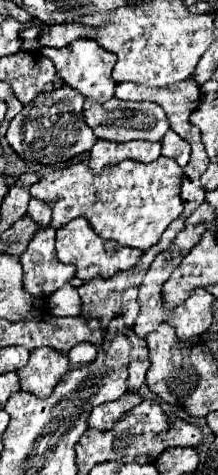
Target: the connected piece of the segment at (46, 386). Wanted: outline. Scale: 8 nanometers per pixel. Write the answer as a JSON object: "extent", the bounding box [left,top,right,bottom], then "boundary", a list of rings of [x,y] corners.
{"extent":[19,349,69,397],"boundary":[[[33,349],[29,363],[19,369],[21,389],[27,393],[33,393],[35,397],[49,397],[55,389],[55,385],[63,379],[63,375],[69,371],[69,359],[53,353],[53,349]]]}

